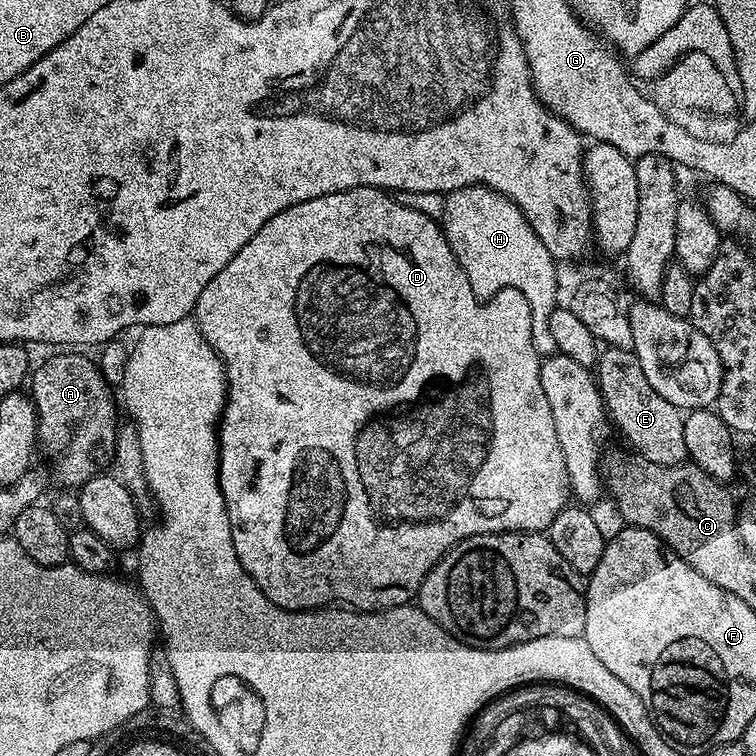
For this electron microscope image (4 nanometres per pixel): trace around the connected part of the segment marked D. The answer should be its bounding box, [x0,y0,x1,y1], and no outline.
[194,188,570,612]

